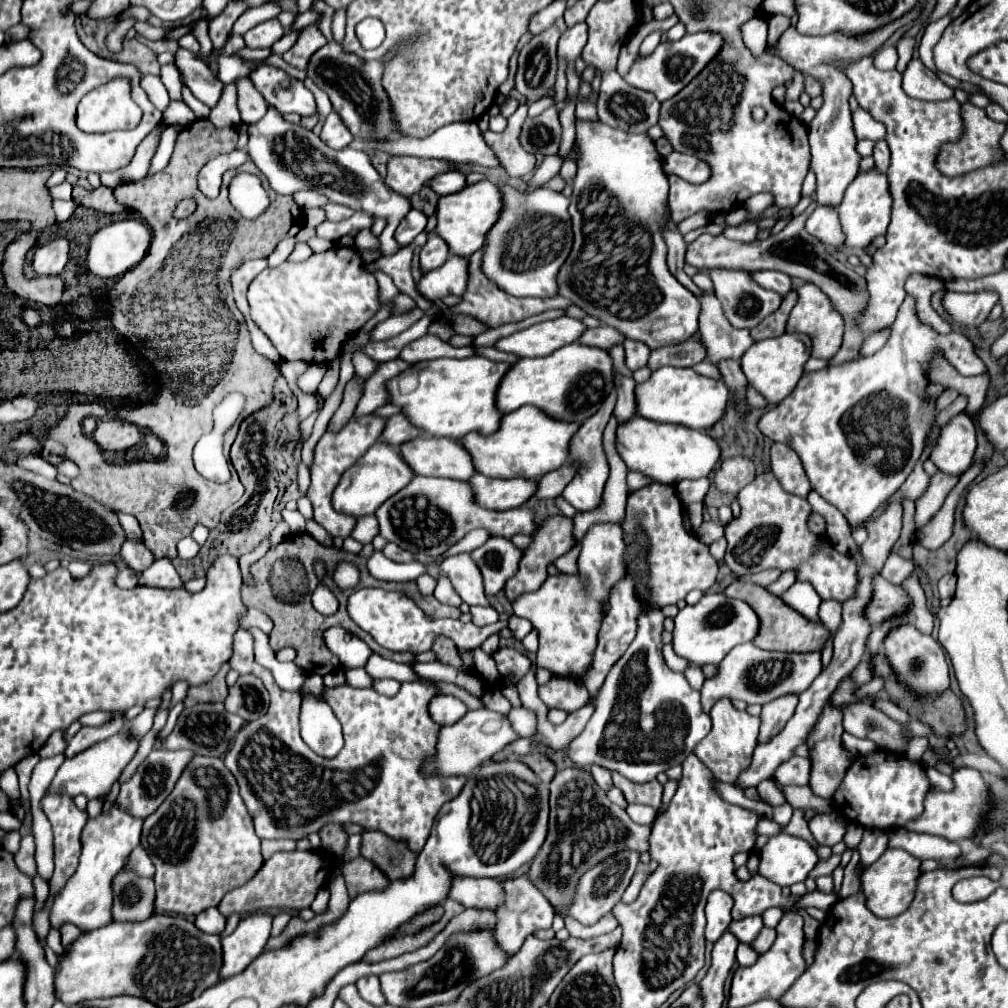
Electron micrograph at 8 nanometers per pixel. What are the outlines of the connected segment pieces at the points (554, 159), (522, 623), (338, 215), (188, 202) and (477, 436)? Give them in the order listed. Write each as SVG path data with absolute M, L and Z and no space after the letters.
M556 154L556 156L544 156L544 160L542 160L542 164L534 170L534 176L532 176L532 180L528 182L528 186L526 186L526 192L532 192L532 190L538 190L538 188L542 188L554 174L558 174L560 172L560 166L562 166L562 160L560 160L560 156Z
M512 616L512 618L510 618L508 628L514 632L514 638L516 638L516 640L522 640L522 638L532 630L532 624L530 624L528 620L524 620L524 618Z
M328 202L328 204L324 206L324 210L326 210L326 218L332 220L332 222L340 222L342 218L350 218L350 216L354 214L352 208L344 208L344 206L332 204L332 202Z
M185 199L181 201L174 211L174 217L178 219L183 219L188 217L192 212L196 210L196 204L194 204L194 199Z
M522 406L502 418L498 432L488 436L480 432L466 434L462 444L470 450L480 474L490 478L542 478L568 462L570 440L580 426L580 422L560 422L536 406Z

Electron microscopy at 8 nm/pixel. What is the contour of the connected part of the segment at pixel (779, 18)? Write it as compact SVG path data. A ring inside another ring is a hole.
M770 14L770 16L764 16L764 18L768 22L768 46L772 46L772 44L778 42L782 32L792 24L792 20L782 16L782 14Z

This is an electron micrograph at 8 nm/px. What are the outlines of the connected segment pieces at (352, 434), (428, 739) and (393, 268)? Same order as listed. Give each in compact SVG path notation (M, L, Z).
M366 414L366 416L352 416L342 430L338 432L324 432L322 438L318 440L318 444L314 446L314 462L310 466L312 472L312 484L306 492L306 496L312 500L314 504L314 520L318 524L322 524L332 536L340 536L340 538L348 538L356 526L356 518L352 518L350 514L342 514L336 512L332 508L332 492L338 486L342 474L348 470L348 466L352 466L372 444L376 444L384 432L386 426L384 416L378 414Z
M238 630L236 634L234 634L234 654L232 654L232 658L230 658L230 666L234 668L234 670L238 670L240 674L254 674L254 676L258 676L262 682L264 682L264 686L266 686L266 690L270 692L270 708L268 708L268 712L262 716L262 718L258 718L258 720L254 720L254 722L248 722L246 726L242 726L242 730L236 734L236 738L234 738L234 742L232 742L232 746L230 746L230 750L228 750L228 754L224 756L224 764L226 764L226 768L234 774L234 778L236 778L236 782L238 782L238 786L240 786L240 796L242 796L242 800L244 800L244 804L246 804L246 808L250 810L250 814L252 814L252 818L254 818L254 826L256 826L256 834L258 834L258 838L266 838L266 840L278 840L278 838L290 838L290 840L302 840L302 838L306 838L306 836L310 836L310 834L318 834L326 824L340 824L340 826L346 826L346 824L358 824L358 826L362 826L364 830L380 830L380 832L384 832L386 836L390 836L394 842L404 842L406 846L408 846L408 850L420 850L424 844L426 844L426 840L428 840L428 834L430 834L430 828L432 828L432 824L434 824L434 818L436 818L436 814L438 814L438 810L442 808L442 804L444 802L450 802L452 798L456 798L458 794L460 794L460 790L462 790L462 786L464 786L464 782L466 782L466 778L464 776L426 776L424 772L422 772L422 764L428 760L428 758L432 758L432 756L436 756L436 742L438 742L438 730L440 730L440 726L430 718L430 712L428 712L428 704L430 704L430 700L434 698L434 696L438 696L438 694L442 694L440 692L440 688L430 680L430 682L420 682L420 680L416 680L416 682L404 682L402 684L402 688L400 688L400 692L394 696L394 698L388 698L388 696L382 696L382 694L378 694L376 690L372 690L372 688L366 688L366 690L360 690L360 688L352 688L352 686L340 686L340 688L334 688L332 690L332 694L328 694L325 696L326 691L330 688L325 687L324 689L324 699L329 703L329 706L332 708L336 718L339 719L340 724L342 724L342 728L344 728L344 740L346 740L346 744L344 744L344 748L342 748L342 752L336 756L336 758L332 758L332 760L326 760L326 758L320 758L318 754L314 754L304 742L302 742L302 738L300 738L300 726L298 726L298 714L300 714L300 694L298 692L286 692L286 690L282 690L282 688L278 688L278 684L274 682L274 678L272 678L272 672L270 670L264 670L262 666L258 666L256 662L254 662L254 636L248 632L248 630Z
M424 230L424 232L420 232L420 234L414 238L412 244L400 248L400 250L398 250L394 256L390 256L390 258L384 258L384 256L382 256L382 258L376 262L376 268L382 270L382 272L386 272L386 274L394 280L394 284L398 286L400 292L406 292L408 296L412 296L414 302L418 304L418 308L430 308L430 306L432 306L432 302L426 300L426 298L418 292L418 288L416 288L416 284L414 284L414 280L412 280L412 274L410 274L414 248L420 248L420 246L426 242L426 238L428 238L428 232Z

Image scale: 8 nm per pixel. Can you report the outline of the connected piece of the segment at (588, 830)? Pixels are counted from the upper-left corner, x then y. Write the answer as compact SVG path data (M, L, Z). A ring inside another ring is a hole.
M566 768L560 770L550 782L548 836L524 876L550 900L572 936L590 938L592 928L584 928L576 918L568 914L580 876L608 856L618 854L620 850L646 852L648 838L650 826L636 826L636 822L628 818L624 808L612 804L606 798L606 792L600 790L586 768Z

